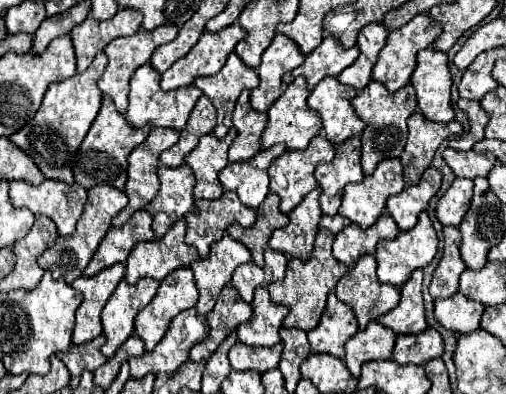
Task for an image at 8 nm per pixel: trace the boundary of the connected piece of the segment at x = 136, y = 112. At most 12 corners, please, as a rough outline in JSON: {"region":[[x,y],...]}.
{"region":[[151,63],[131,77],[125,119],[183,131],[203,95],[195,85],[163,91]]}

